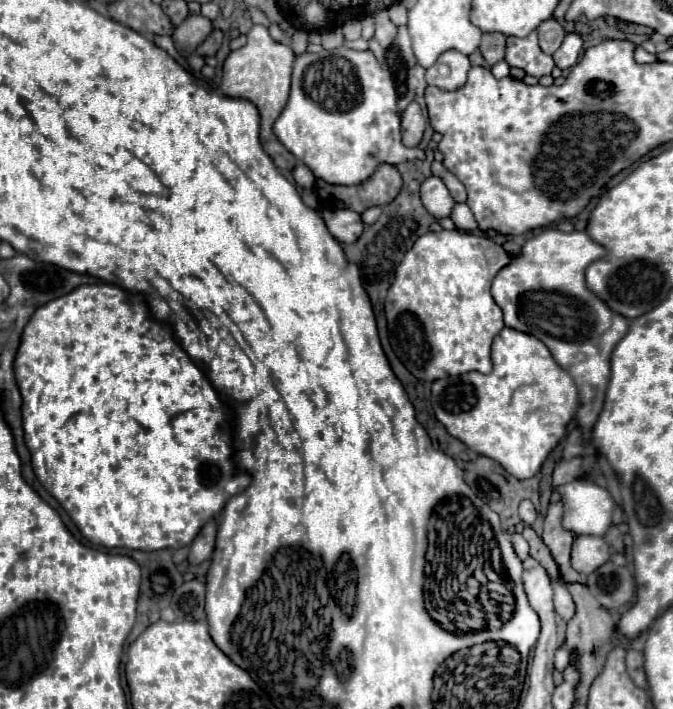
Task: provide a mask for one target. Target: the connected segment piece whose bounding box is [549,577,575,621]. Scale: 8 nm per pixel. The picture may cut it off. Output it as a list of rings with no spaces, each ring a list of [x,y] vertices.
[[[549,577],[551,579],[551,585],[553,585],[553,603],[555,603],[555,611],[565,619],[569,621],[573,615],[575,615],[575,603],[573,603],[573,597],[571,593],[567,591],[565,585],[557,583],[555,577]]]

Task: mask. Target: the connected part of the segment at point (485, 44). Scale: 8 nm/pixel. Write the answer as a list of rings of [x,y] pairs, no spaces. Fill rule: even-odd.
[[[483,33],[481,53],[489,67],[505,57],[505,39],[507,37],[503,33]]]

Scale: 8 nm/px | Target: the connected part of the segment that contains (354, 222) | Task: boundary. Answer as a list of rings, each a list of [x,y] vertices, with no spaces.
[[[327,209],[323,211],[323,219],[327,223],[329,233],[339,243],[355,243],[363,233],[361,215],[351,209]]]

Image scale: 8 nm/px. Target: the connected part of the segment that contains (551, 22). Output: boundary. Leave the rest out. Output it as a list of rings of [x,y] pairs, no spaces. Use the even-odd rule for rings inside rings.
[[[547,19],[547,21],[543,21],[543,23],[539,25],[537,31],[539,31],[539,47],[541,47],[545,53],[553,55],[553,53],[559,49],[559,45],[563,43],[563,37],[565,37],[563,27],[561,27],[559,21],[555,21],[555,19]]]

